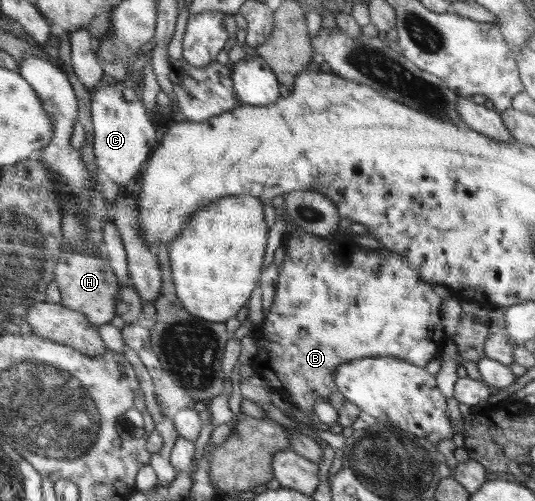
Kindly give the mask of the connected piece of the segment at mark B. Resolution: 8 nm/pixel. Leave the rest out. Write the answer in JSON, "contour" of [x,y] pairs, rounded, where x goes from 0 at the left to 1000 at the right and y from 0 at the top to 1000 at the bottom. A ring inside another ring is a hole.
{"contour":[[[548,453],[542,457],[542,465],[535,467],[531,477],[531,521],[527,521],[527,527],[520,535],[521,557],[514,575],[512,601],[501,629],[497,629],[493,641],[482,651],[479,663],[473,665],[473,671],[479,673],[482,693],[473,723],[473,731],[480,739],[480,750],[486,750],[492,760],[497,760],[535,802],[550,806],[555,812],[553,822],[568,830],[572,840],[585,834],[583,816],[589,806],[613,798],[613,790],[630,780],[624,750],[634,727],[652,725],[662,717],[679,717],[684,713],[736,713],[793,733],[794,727],[800,727],[802,719],[821,711],[824,693],[837,677],[824,637],[824,607],[828,599],[807,577],[809,567],[793,563],[787,551],[776,539],[770,539],[759,521],[755,523],[751,511],[733,507],[725,499],[692,499],[684,507],[688,519],[658,519],[654,515],[650,531],[643,531],[643,543],[639,543],[639,535],[628,531],[628,515],[613,515],[609,511],[609,495],[613,491],[606,491],[606,487],[613,487],[613,475],[579,463],[568,463],[559,453]]]}

